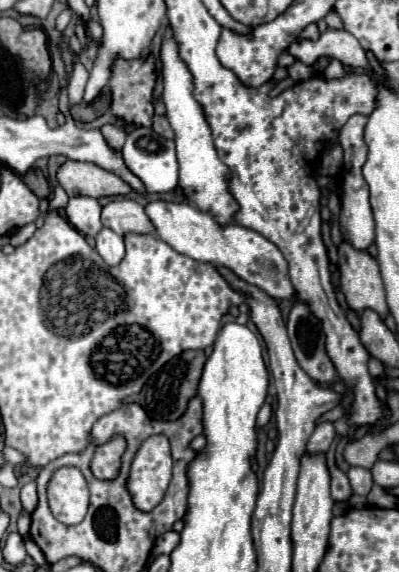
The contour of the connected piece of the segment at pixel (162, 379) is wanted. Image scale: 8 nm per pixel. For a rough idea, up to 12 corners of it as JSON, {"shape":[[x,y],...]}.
{"shape":[[175,356],[137,402],[155,420],[177,420],[197,394],[207,356]]}

